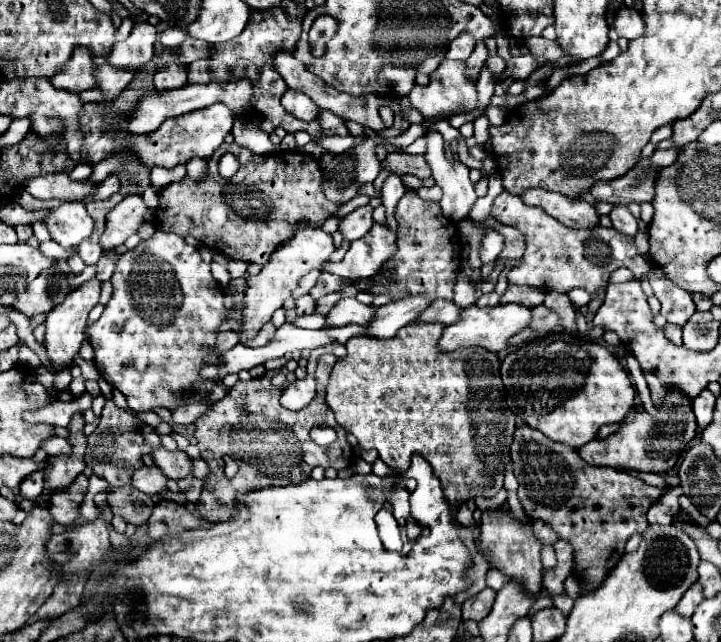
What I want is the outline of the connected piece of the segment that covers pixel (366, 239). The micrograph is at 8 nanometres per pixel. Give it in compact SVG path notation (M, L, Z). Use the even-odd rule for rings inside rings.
M374 223L374 227L358 241L350 243L344 259L340 263L328 263L324 271L336 273L340 277L358 281L370 279L382 269L388 257L396 251L396 233L388 225Z

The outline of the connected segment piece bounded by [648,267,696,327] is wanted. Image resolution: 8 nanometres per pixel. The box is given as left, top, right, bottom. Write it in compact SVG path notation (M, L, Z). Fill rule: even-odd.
M658 267L648 271L648 281L654 289L654 295L662 303L660 313L666 317L668 323L676 323L682 327L690 319L690 315L694 315L696 311L696 305L690 293L686 293L684 289L674 285L670 279L666 279Z

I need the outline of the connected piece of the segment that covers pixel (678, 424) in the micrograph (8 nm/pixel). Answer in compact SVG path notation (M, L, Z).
M672 391L666 393L664 397L664 403L660 407L656 407L658 415L652 417L648 411L630 411L630 415L622 421L620 425L620 431L616 431L614 435L610 435L608 439L594 439L590 443L586 443L586 447L578 449L580 457L590 463L590 465L600 465L600 467L624 467L624 469L638 469L638 471L670 471L680 453L690 445L690 441L698 435L698 425L696 425L696 417L692 413L692 399L686 399L686 395L678 393L678 395L672 395Z

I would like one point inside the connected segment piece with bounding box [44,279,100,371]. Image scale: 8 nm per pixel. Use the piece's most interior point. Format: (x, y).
(65, 324)

